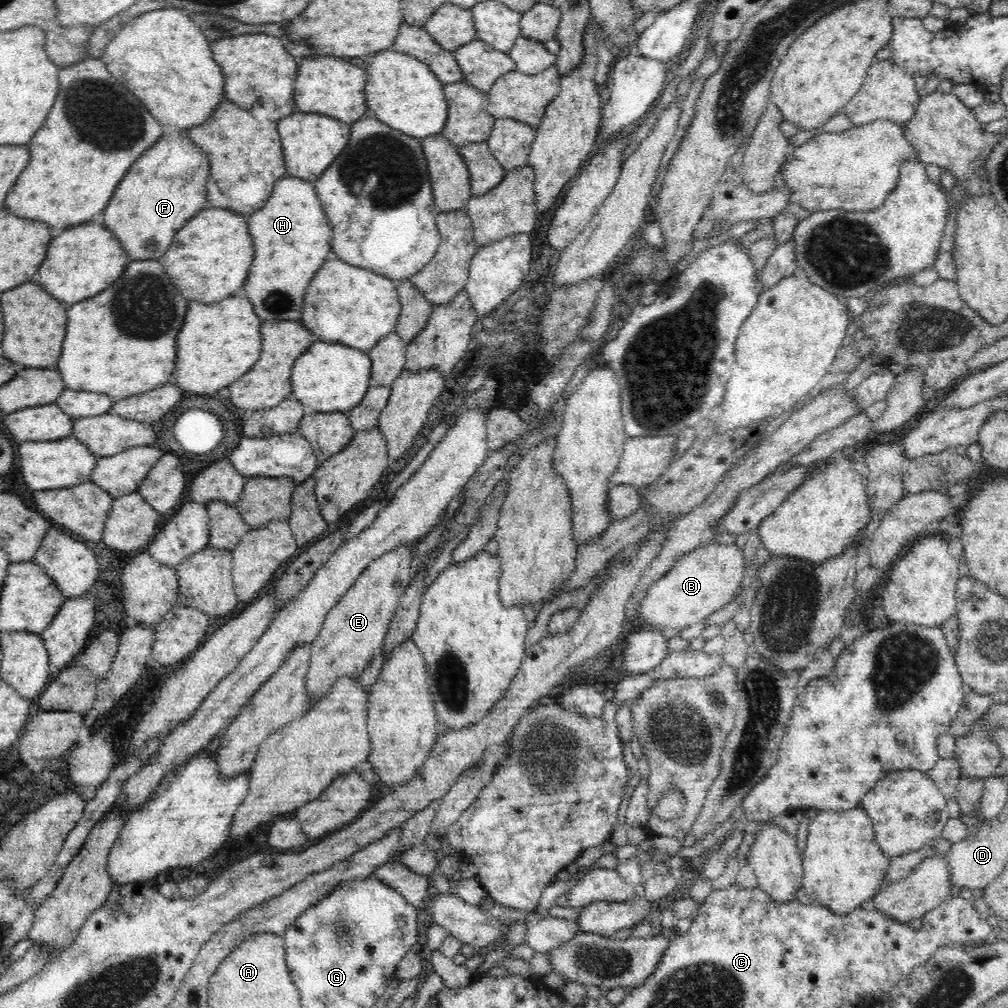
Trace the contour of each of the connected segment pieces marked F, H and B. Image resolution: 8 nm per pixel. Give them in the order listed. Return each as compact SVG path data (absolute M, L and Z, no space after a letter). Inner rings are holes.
M163 126L160 140L145 150L118 184L114 198L102 212L104 227L120 241L122 249L134 261L159 260L174 240L174 232L206 208L206 182L210 174L209 158L181 129Z
M298 177L280 178L266 206L250 216L248 228L254 238L256 258L254 258L254 264L250 266L250 276L246 280L244 290L246 290L248 300L254 305L254 312L262 321L301 320L302 304L304 304L304 294L308 284L312 282L316 270L320 270L320 266L328 258L333 258L332 226L326 220L324 208L320 206L313 183L310 184L310 181L306 182Z
M736 543L704 544L677 560L677 564L648 590L636 613L654 630L687 629L732 603L747 571L744 554Z

